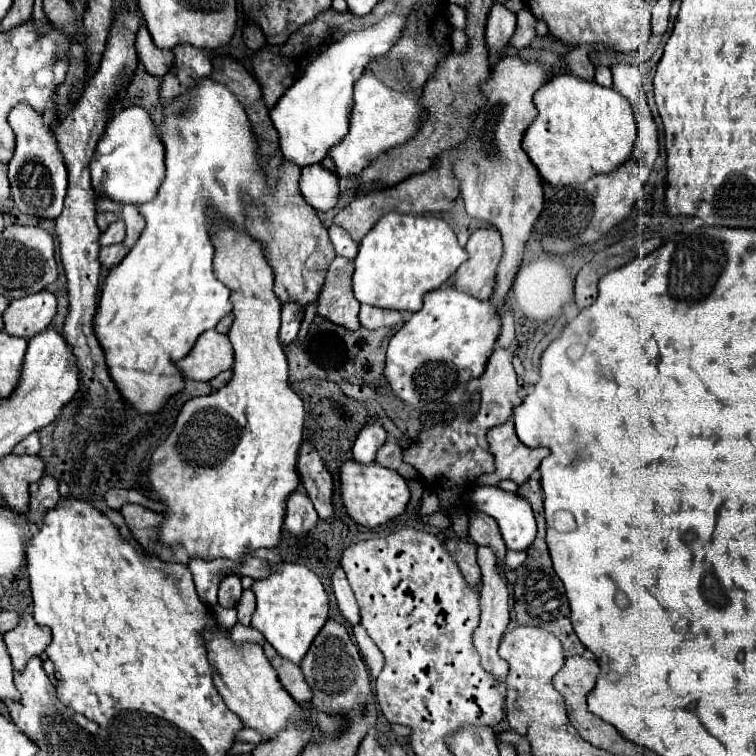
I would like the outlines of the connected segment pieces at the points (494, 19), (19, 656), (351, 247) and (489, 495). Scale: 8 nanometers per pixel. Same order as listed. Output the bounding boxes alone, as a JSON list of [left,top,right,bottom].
[[485,2,515,50],[3,612,51,670],[329,226,357,260],[471,486,537,550]]

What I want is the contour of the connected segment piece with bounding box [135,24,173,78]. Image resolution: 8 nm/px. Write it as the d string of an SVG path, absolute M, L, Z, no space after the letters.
M145 24L139 26L139 32L137 32L137 40L135 40L135 48L137 48L137 56L139 56L139 62L143 62L145 70L151 74L151 76L157 76L157 78L163 78L167 74L167 70L171 68L173 64L173 52L171 50L161 50L153 44L153 38L149 36L149 30Z

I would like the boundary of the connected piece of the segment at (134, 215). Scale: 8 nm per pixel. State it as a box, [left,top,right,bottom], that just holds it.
[121,204,145,248]

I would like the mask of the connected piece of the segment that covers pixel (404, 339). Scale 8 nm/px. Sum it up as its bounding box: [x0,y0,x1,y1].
[385,286,501,424]

